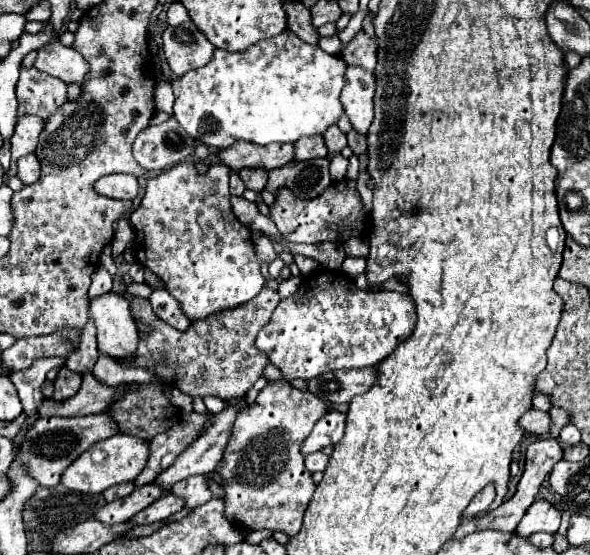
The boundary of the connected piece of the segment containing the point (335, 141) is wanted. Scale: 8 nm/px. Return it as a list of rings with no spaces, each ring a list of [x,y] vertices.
[[[337,125],[329,127],[327,133],[323,133],[323,139],[325,139],[325,145],[327,145],[327,149],[329,149],[329,155],[339,153],[339,151],[347,145],[347,139],[345,139],[345,135],[339,131]]]

